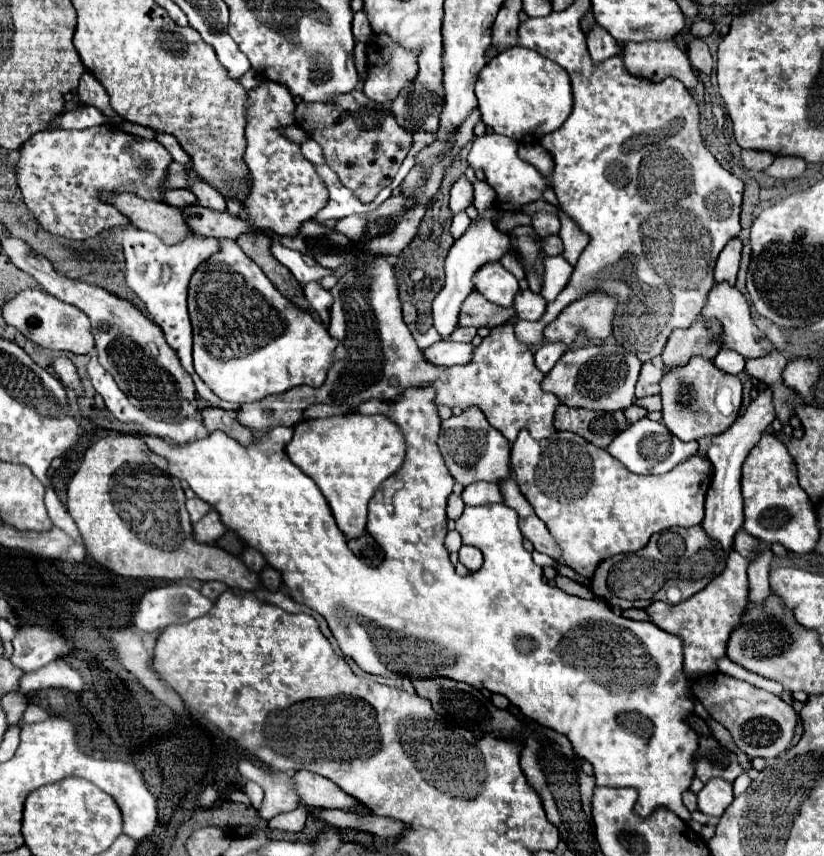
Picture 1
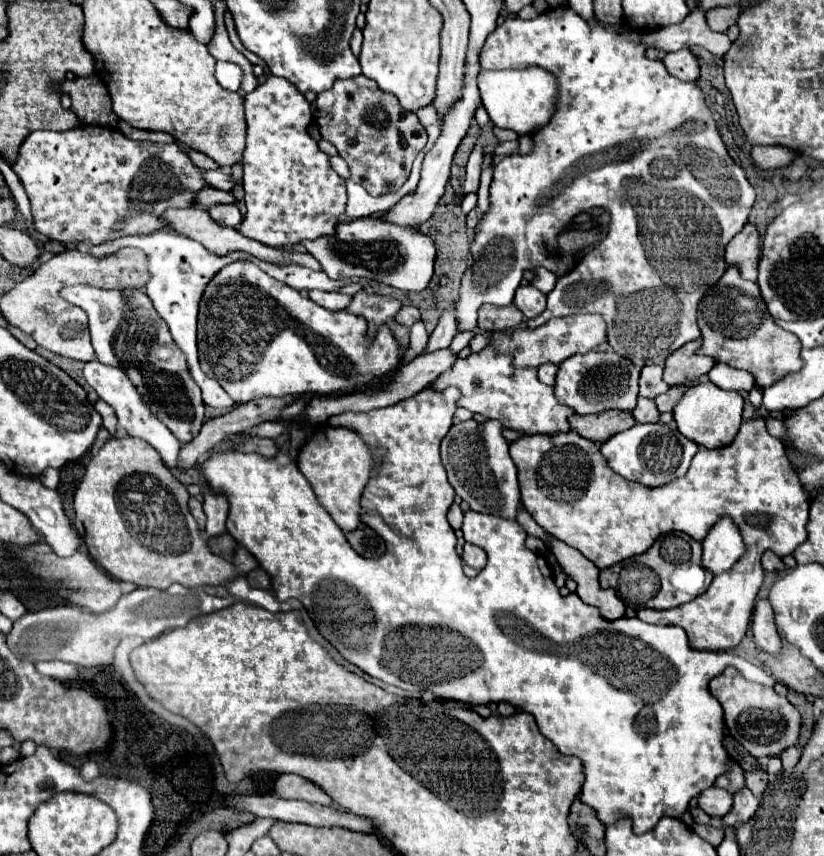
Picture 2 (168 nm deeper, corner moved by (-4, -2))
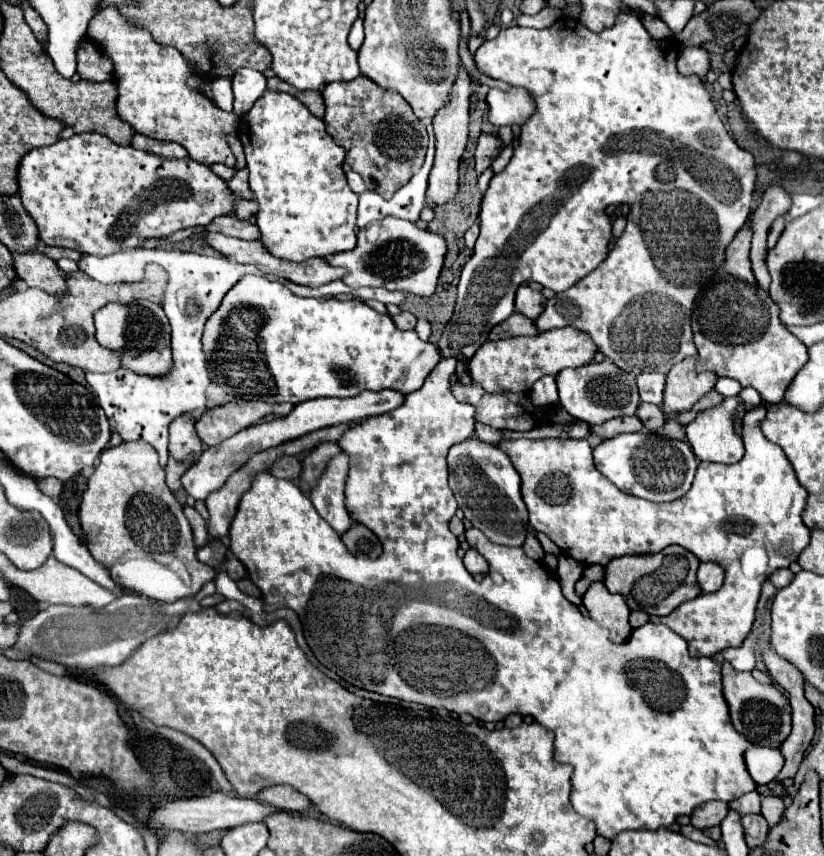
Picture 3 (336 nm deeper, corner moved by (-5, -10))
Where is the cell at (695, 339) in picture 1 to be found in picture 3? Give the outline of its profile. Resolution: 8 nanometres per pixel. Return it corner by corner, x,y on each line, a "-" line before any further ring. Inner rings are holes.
686,357
676,363
666,379
664,387
664,413
680,415
692,409
692,405
714,389
716,375
710,371
696,371
696,357

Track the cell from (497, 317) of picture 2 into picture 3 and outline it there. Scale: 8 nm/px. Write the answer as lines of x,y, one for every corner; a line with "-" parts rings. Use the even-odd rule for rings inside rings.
512,313
504,323
492,329
490,339
508,339
508,337
518,337
518,335
538,335
538,329
532,319
524,317
522,313

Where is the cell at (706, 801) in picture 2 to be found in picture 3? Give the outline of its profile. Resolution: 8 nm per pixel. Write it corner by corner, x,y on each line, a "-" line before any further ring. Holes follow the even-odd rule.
708,801
700,807
696,807
690,815
690,823
696,827
696,829
708,829
708,827
714,827
714,825
720,825
722,819
726,817
728,813
728,805
722,803
722,801

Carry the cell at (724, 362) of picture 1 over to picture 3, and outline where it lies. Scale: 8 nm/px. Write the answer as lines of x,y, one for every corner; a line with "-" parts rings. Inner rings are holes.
718,379
716,381
716,391
722,393
724,397
734,397
740,393
740,389
742,389
742,385
734,383
732,379

